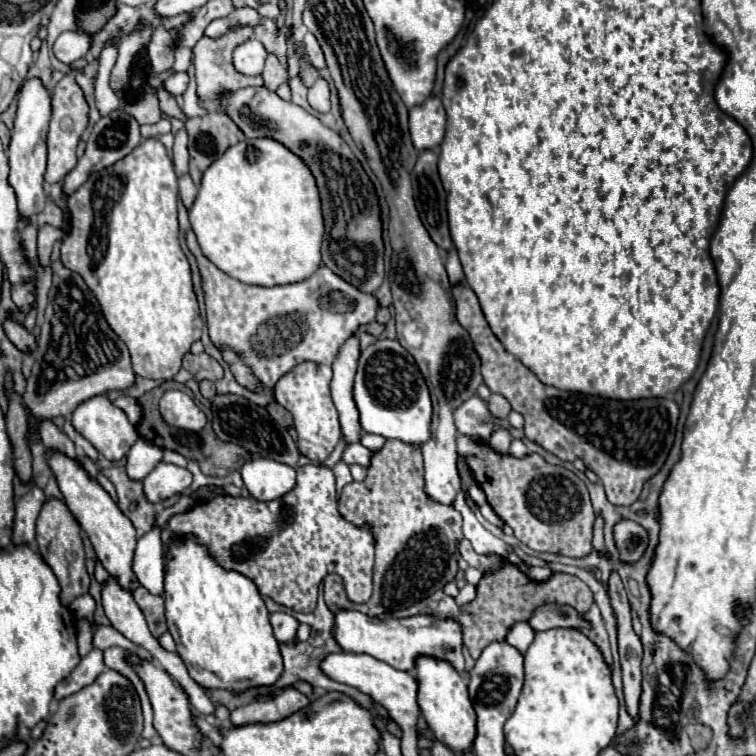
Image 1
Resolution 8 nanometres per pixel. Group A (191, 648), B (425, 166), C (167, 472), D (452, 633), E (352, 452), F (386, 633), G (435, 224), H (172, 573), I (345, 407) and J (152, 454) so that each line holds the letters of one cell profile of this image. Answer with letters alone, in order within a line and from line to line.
A H
B G
C
D F
E
I
J

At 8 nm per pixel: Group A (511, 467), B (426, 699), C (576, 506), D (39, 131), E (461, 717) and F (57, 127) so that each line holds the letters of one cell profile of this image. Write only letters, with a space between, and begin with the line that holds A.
A C
B E
D
F

